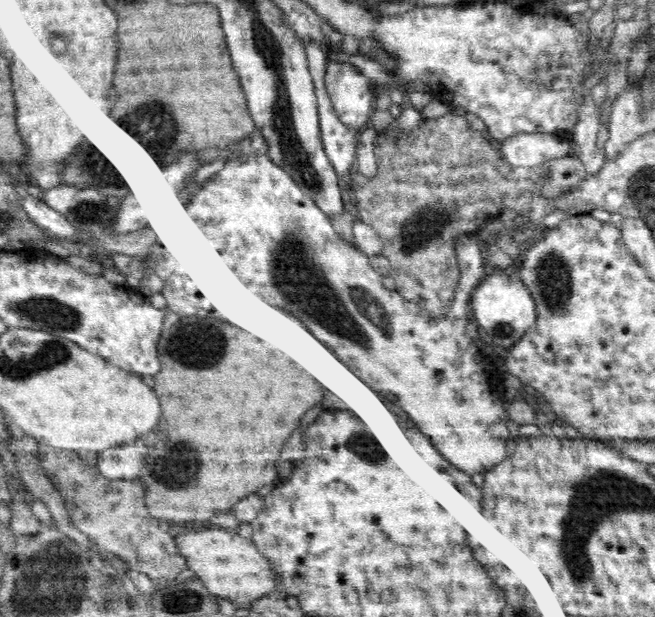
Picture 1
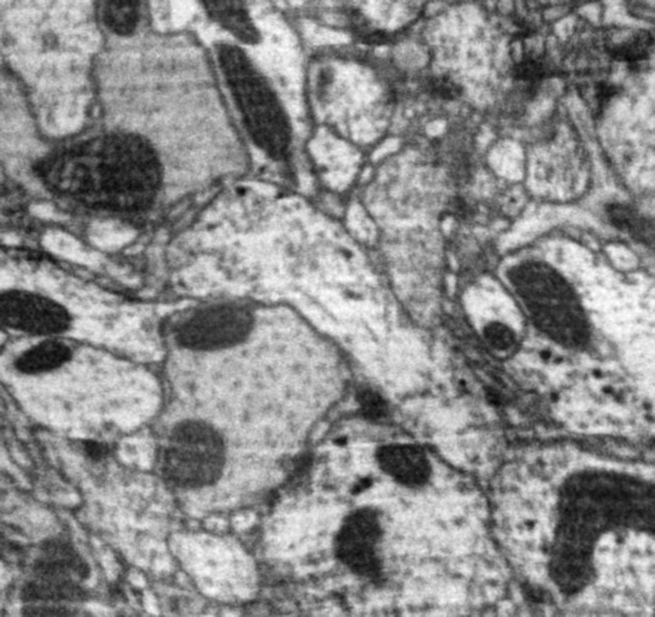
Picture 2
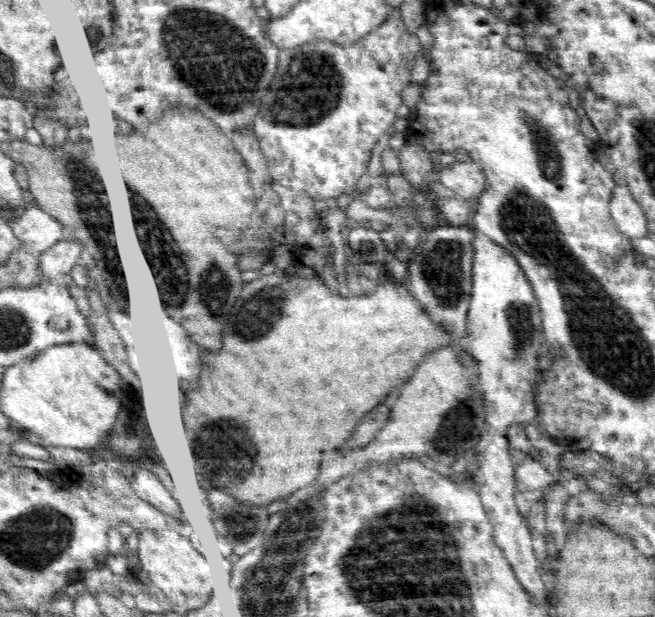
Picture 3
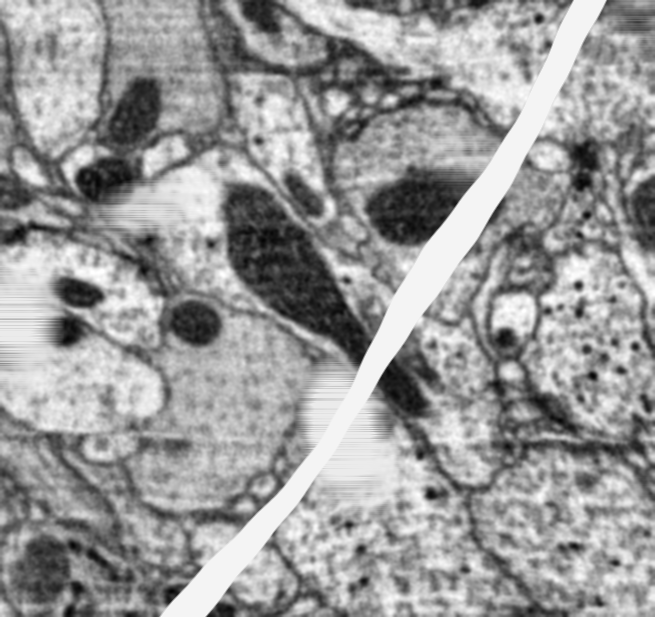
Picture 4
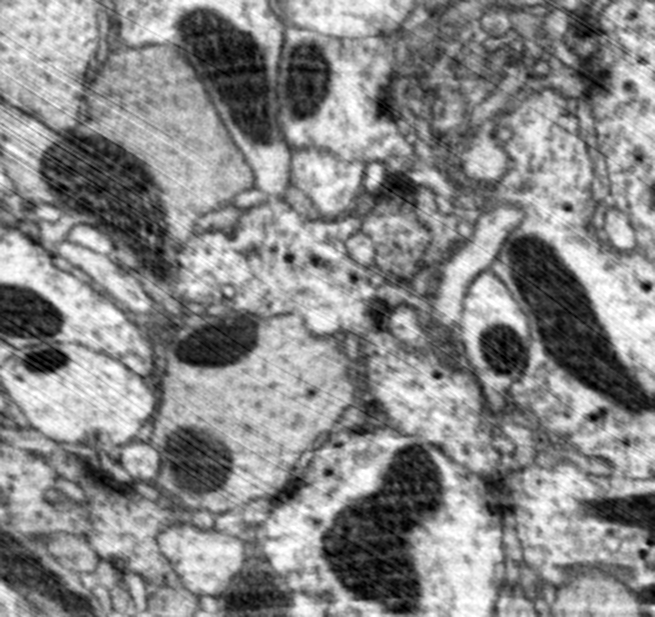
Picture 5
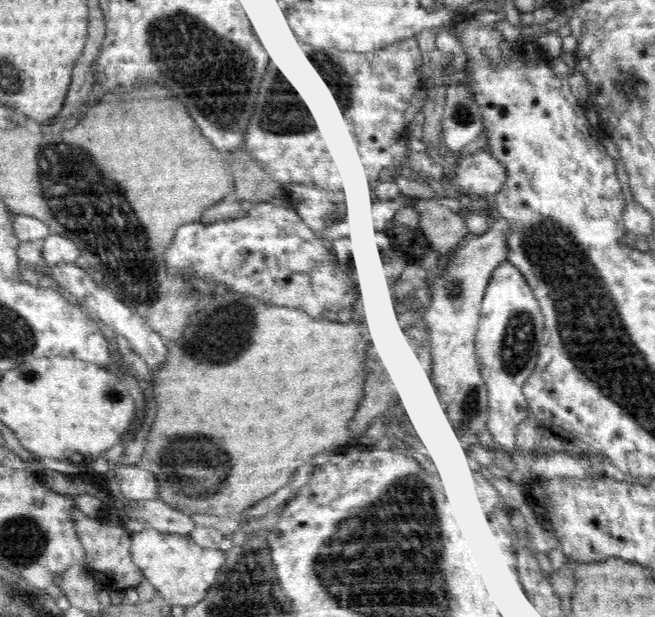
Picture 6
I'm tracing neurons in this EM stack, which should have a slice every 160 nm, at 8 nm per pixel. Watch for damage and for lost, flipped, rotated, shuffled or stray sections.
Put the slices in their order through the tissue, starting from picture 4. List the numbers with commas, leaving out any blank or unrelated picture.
4, 1, 2, 5, 6, 3

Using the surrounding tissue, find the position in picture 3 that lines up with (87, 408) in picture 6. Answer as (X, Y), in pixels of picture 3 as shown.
(85, 400)

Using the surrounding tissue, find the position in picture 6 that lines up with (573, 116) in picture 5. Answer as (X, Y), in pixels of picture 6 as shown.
(587, 111)

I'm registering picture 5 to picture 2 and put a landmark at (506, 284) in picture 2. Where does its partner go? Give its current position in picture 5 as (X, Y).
(507, 284)

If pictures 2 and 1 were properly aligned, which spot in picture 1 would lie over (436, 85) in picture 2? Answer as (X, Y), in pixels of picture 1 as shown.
(428, 82)

